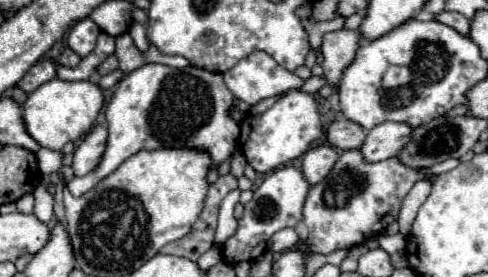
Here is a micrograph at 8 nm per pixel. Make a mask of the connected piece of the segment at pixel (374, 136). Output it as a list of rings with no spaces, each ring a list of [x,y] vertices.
[[[382,122],[374,126],[360,148],[364,160],[380,162],[398,156],[412,140],[412,132],[414,128],[410,124],[398,124],[398,122]]]

